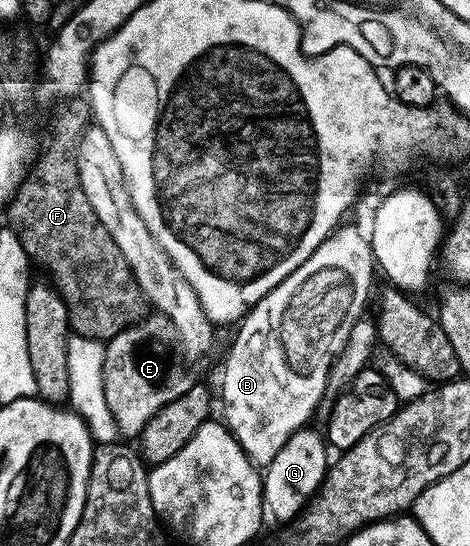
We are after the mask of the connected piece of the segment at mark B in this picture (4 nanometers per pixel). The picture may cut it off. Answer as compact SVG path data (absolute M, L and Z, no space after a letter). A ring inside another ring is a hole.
M339 226L280 286L260 298L237 325L234 345L222 368L221 419L255 466L270 464L293 432L300 432L311 423L314 407L321 402L322 395L327 395L330 368L340 350L344 350L352 326L363 319L374 272L376 276L374 252L367 233L363 229L361 232L358 228Z

